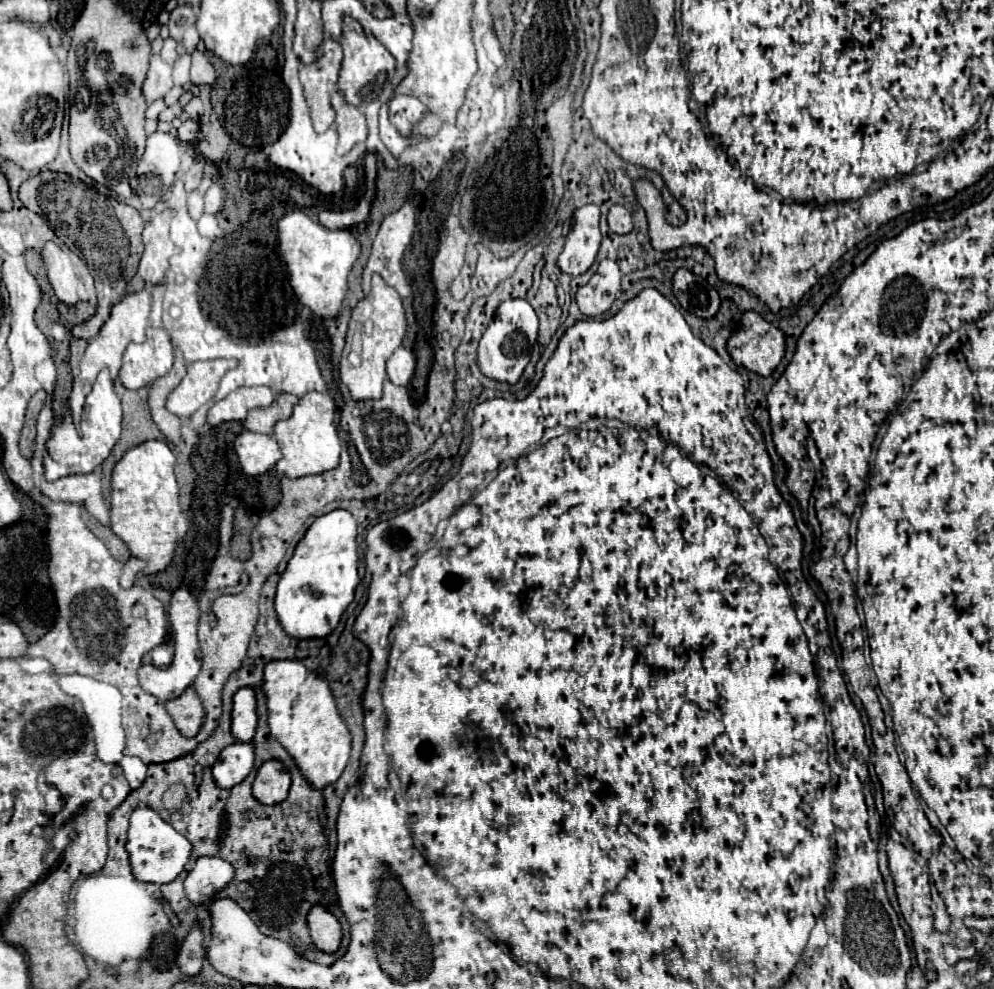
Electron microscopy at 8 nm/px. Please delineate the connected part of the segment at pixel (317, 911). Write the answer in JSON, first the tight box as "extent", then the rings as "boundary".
{"extent":[308,905,342,953],"boundary":[[[314,905],[308,913],[308,929],[314,945],[324,953],[334,953],[340,947],[342,929],[336,919],[326,907]]]}

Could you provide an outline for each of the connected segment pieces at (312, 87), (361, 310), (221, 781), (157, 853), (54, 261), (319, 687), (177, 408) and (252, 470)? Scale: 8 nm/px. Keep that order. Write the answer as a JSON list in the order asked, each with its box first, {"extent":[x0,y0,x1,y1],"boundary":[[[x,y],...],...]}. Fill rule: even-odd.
[{"extent":[302,39,342,133],"boundary":[[[326,39],[316,49],[318,61],[310,67],[302,67],[304,97],[310,107],[312,123],[318,133],[324,133],[334,125],[334,109],[330,107],[330,95],[336,91],[338,69],[342,63],[342,47],[334,39]]]},{"extent":[340,275,406,401],"boundary":[[[372,275],[372,291],[352,309],[346,345],[340,357],[340,381],[348,387],[356,401],[382,397],[382,383],[386,379],[384,365],[394,349],[402,345],[404,335],[406,317],[400,295],[390,285],[386,285],[380,275]]]},{"extent":[212,743,254,789],"boundary":[[[232,743],[216,759],[212,767],[214,783],[222,789],[232,789],[242,783],[254,767],[254,747],[250,743]]]},{"extent":[126,807,190,883],"boundary":[[[138,807],[130,815],[130,827],[128,827],[128,841],[126,851],[130,857],[132,875],[138,881],[146,883],[170,883],[174,881],[190,857],[190,841],[180,835],[170,823],[166,823],[154,809],[150,807]]]},{"extent":[42,241,78,305],"boundary":[[[48,241],[42,249],[42,259],[46,263],[48,279],[54,287],[56,297],[66,305],[76,305],[78,299],[78,277],[70,257],[54,243]]]},{"extent":[262,659,350,789],"boundary":[[[276,659],[264,665],[262,691],[266,695],[268,727],[272,737],[292,755],[294,763],[314,789],[338,781],[350,757],[350,731],[342,721],[326,679],[292,659]]]},{"extent":[166,359,236,419],"boundary":[[[212,359],[190,363],[182,383],[168,395],[166,409],[182,419],[190,417],[198,407],[202,407],[216,395],[222,375],[234,365],[236,365],[234,359]]]},{"extent":[234,431,282,475],"boundary":[[[242,431],[234,441],[234,449],[246,475],[260,475],[274,467],[278,457],[282,457],[280,447],[272,435],[254,431]]]}]

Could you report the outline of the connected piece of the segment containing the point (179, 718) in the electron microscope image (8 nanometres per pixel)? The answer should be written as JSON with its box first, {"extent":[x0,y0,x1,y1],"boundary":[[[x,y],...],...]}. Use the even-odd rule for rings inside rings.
{"extent":[166,687,204,737],"boundary":[[[188,687],[180,697],[166,701],[166,709],[168,709],[174,725],[178,727],[178,731],[184,737],[194,737],[198,733],[198,729],[202,727],[204,709],[202,709],[200,697],[196,695],[196,691],[192,687]]]}

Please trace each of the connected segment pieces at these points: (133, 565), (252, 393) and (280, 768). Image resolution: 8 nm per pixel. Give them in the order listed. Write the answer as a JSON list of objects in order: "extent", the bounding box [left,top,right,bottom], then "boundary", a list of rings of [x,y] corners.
[{"extent":[120,557,146,587],"boundary":[[[130,557],[124,565],[122,565],[122,575],[120,575],[120,585],[122,587],[132,587],[136,581],[136,575],[142,571],[142,565],[146,565],[144,561],[138,561],[136,557]]]},{"extent":[208,387,276,427],"boundary":[[[238,387],[210,407],[208,423],[216,427],[226,421],[244,421],[250,409],[272,405],[274,397],[276,395],[270,391],[270,387]]]},{"extent":[252,761,290,805],"boundary":[[[266,761],[254,779],[252,795],[262,805],[276,805],[288,797],[290,775],[280,761]]]}]

